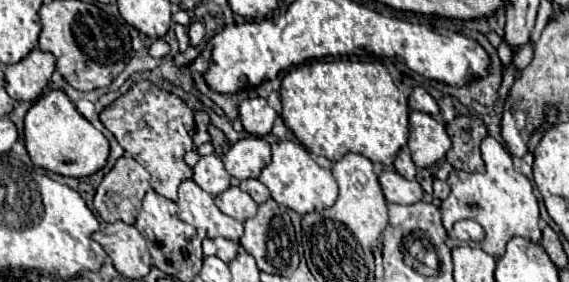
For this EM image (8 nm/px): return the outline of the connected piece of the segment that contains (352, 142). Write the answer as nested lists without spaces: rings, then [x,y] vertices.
[[[350,59],[312,61],[286,73],[280,87],[282,119],[296,139],[314,155],[330,161],[340,161],[346,153],[360,153],[372,163],[382,163],[384,169],[394,169],[398,151],[408,143],[408,103],[400,101],[400,91],[394,85],[388,69],[382,63],[362,63]]]

